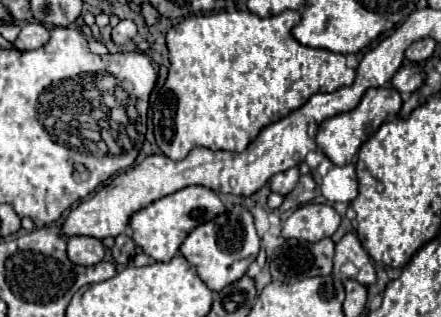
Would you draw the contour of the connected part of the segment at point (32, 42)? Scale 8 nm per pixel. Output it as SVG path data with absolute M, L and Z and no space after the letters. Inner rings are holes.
M30 22L30 24L22 26L16 46L18 46L18 50L36 50L36 48L44 46L48 42L48 38L50 38L50 32L42 24Z

